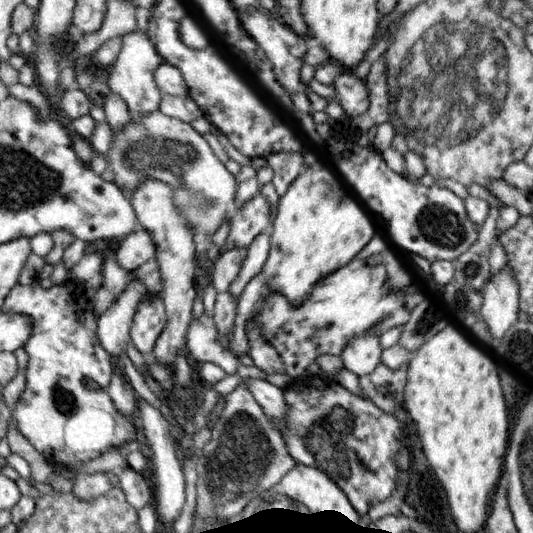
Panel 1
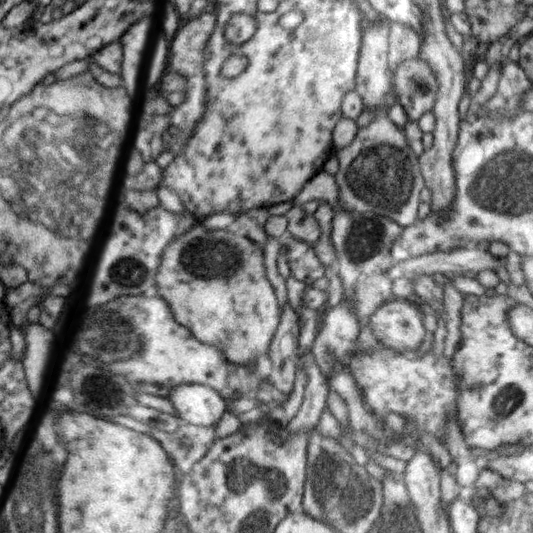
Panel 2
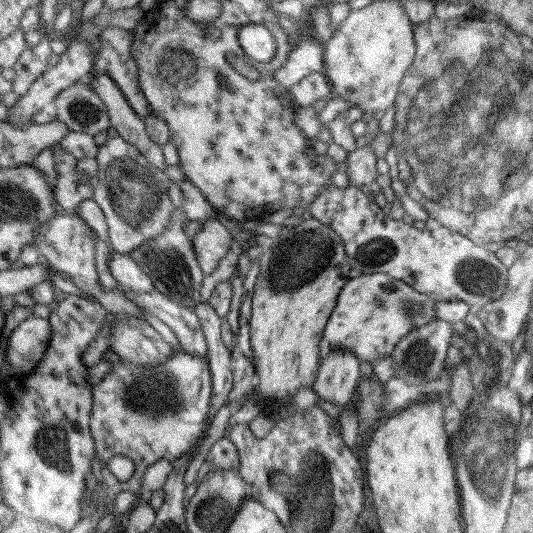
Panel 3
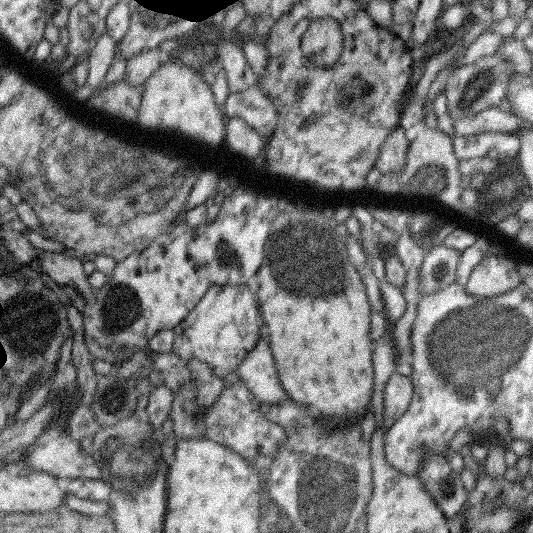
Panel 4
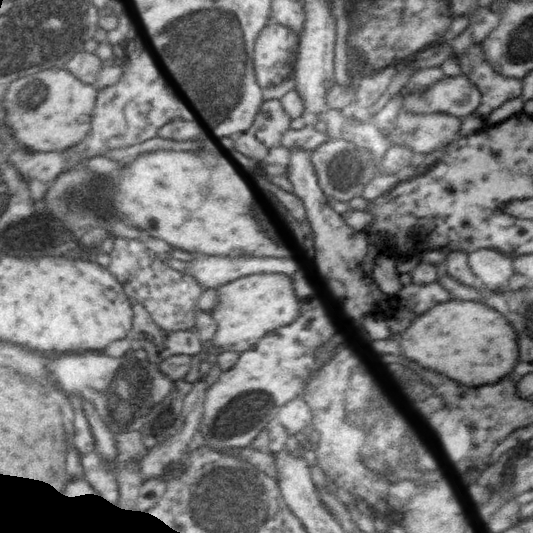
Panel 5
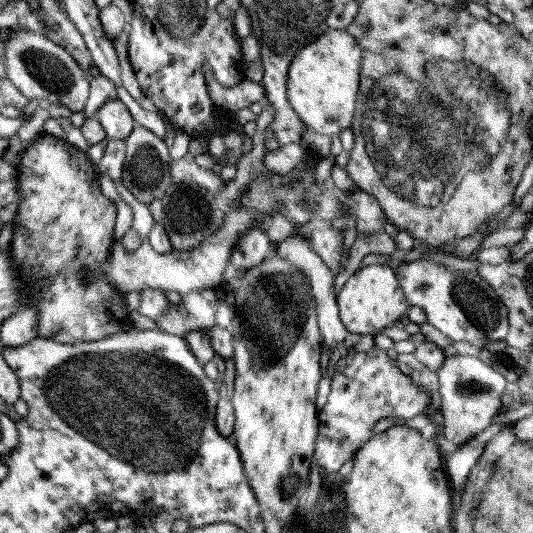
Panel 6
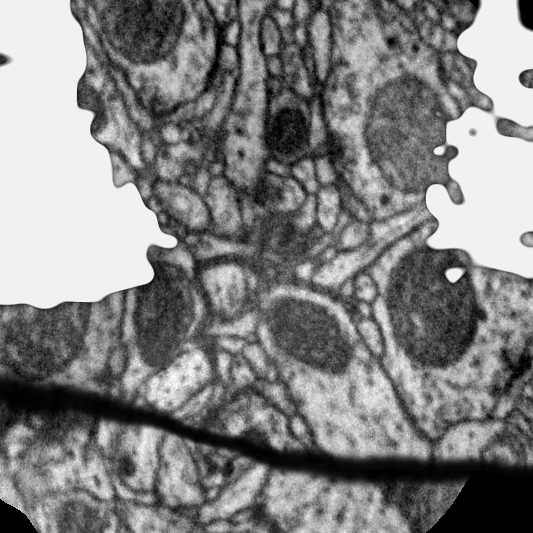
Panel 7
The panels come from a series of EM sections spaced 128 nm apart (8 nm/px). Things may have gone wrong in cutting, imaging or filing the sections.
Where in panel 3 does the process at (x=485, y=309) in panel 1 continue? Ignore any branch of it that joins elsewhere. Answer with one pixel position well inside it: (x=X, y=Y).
(x=506, y=317)

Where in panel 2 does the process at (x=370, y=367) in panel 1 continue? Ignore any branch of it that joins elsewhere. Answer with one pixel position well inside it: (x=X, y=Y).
(x=199, y=406)

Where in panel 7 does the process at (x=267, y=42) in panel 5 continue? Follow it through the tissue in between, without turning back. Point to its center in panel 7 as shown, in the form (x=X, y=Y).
(x=395, y=137)

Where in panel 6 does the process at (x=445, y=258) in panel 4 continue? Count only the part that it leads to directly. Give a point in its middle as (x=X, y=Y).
(x=196, y=313)

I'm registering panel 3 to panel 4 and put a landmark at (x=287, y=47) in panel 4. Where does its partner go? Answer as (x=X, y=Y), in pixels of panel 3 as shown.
(x=235, y=8)

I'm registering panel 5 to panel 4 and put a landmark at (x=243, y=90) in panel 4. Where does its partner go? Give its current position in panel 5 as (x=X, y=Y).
(x=505, y=292)

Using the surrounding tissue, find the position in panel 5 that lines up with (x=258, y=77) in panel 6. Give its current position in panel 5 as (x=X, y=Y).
(x=479, y=259)

